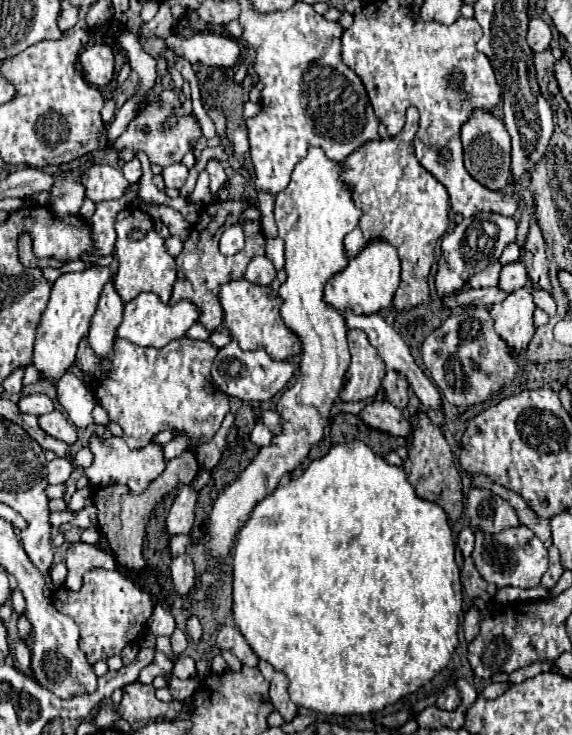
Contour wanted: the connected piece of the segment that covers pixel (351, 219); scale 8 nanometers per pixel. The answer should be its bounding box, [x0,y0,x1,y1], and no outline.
[206,148,362,564]

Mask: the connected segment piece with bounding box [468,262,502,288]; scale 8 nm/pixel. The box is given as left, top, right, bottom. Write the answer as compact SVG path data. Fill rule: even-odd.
M500 262L490 264L484 272L480 272L480 276L472 276L472 280L468 280L470 288L488 288L488 286L498 286L498 276L500 276Z

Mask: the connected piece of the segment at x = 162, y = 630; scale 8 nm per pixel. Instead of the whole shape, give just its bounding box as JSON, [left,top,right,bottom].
[148,606,176,636]

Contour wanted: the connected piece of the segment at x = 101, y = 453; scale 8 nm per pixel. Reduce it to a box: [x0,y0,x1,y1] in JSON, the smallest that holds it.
[86,436,166,494]

